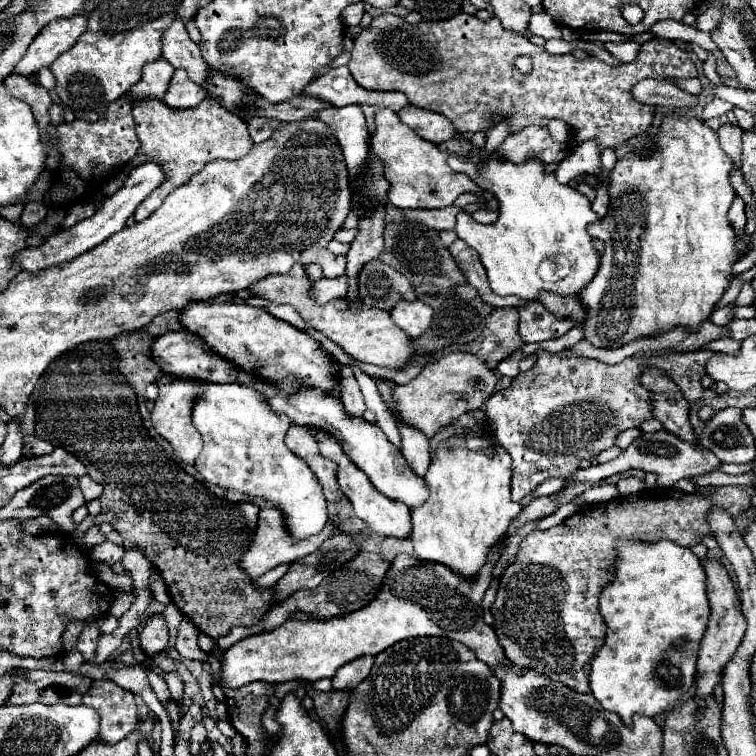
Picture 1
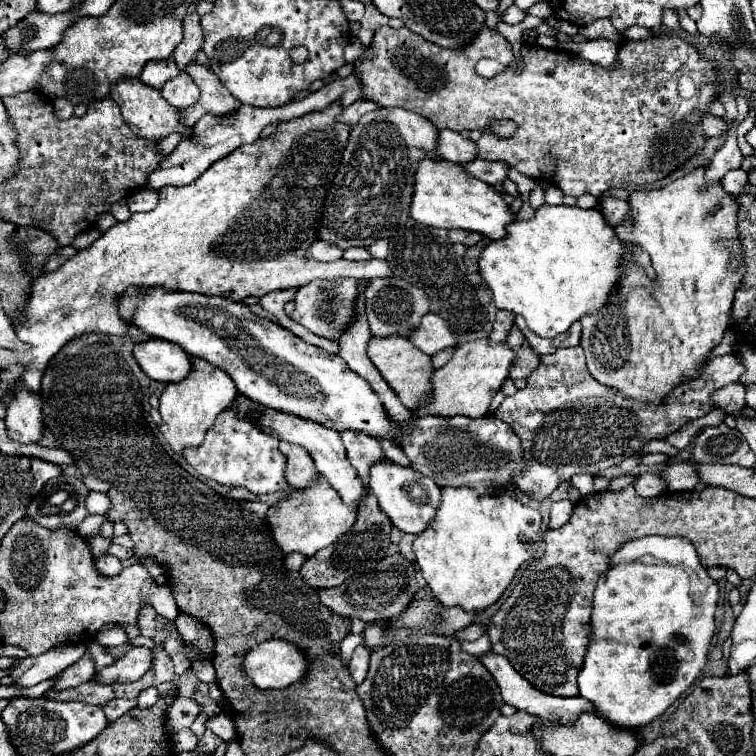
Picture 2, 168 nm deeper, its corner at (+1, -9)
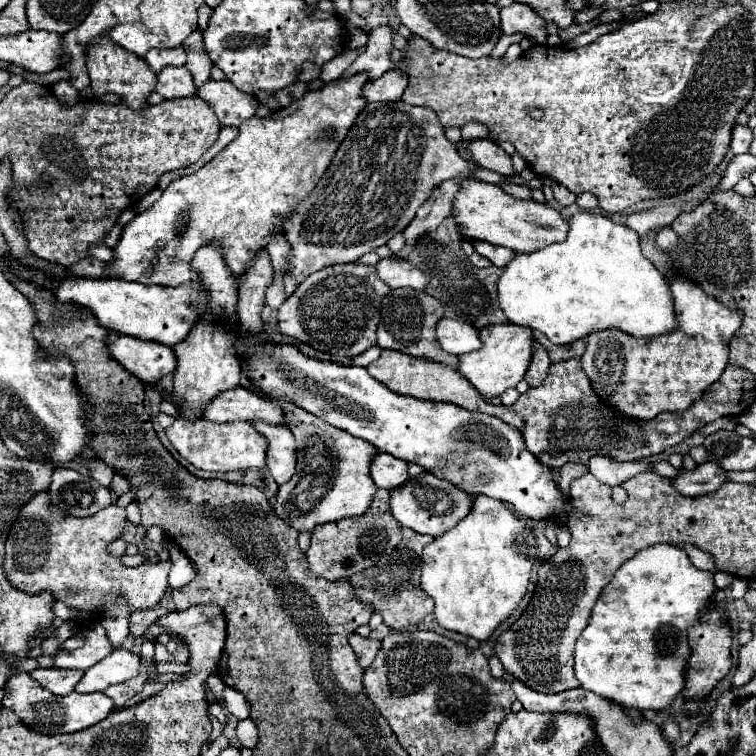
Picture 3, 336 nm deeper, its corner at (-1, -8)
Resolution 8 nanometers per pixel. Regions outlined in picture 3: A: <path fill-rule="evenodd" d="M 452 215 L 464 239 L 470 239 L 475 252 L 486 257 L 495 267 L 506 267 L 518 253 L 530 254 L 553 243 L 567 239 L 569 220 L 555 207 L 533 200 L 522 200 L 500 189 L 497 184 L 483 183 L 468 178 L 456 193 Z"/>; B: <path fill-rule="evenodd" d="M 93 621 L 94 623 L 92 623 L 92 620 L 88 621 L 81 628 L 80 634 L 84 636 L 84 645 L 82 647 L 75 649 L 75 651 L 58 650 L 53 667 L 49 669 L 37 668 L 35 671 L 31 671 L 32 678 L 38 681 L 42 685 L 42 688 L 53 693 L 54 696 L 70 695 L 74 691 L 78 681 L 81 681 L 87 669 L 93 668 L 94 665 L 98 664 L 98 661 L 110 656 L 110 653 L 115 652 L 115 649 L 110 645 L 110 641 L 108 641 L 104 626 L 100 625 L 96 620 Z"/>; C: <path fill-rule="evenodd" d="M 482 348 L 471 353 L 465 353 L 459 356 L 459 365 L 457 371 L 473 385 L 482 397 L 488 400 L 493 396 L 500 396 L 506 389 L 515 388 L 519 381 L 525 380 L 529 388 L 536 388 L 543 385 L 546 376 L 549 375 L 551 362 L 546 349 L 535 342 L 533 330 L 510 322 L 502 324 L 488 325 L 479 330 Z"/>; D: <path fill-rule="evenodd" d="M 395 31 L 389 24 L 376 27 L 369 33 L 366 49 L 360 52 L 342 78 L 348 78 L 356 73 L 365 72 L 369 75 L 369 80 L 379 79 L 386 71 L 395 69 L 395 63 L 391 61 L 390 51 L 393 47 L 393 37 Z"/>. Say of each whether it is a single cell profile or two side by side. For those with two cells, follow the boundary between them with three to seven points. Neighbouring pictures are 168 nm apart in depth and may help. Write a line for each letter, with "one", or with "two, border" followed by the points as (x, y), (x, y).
A: two, border (470, 239), (486, 240), (492, 244), (506, 246), (516, 254)
B: two, border (53, 666), (78, 669), (83, 672)
C: two, border (534, 341), (532, 343), (531, 361), (526, 368), (523, 379)
D: one

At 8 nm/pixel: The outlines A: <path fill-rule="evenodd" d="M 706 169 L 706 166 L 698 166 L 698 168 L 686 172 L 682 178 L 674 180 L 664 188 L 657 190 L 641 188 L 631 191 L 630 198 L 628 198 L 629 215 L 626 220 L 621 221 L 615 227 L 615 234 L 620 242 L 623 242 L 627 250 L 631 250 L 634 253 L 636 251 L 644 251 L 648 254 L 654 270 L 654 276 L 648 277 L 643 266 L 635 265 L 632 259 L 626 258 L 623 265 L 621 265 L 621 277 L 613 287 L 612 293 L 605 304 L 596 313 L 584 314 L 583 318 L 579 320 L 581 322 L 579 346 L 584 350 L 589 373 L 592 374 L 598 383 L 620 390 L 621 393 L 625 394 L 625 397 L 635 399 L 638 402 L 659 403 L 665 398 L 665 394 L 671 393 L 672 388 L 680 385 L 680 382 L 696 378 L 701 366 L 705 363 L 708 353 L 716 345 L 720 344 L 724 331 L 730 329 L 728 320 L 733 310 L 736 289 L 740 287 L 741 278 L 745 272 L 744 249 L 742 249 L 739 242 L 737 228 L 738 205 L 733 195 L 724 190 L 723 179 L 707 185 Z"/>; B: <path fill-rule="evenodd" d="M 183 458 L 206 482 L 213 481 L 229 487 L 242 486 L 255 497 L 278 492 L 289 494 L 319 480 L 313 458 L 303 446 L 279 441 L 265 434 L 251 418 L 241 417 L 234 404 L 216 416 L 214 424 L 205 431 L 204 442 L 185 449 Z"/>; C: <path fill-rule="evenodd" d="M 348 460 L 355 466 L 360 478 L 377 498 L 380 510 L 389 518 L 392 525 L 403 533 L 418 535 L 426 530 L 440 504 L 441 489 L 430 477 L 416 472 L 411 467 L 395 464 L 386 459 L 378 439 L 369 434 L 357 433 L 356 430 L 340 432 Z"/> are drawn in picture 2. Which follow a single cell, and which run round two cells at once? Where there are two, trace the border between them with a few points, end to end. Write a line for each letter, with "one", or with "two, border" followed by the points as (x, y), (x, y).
A: one
B: two, border (280, 441), (278, 448), (286, 459), (284, 476), (287, 484), (292, 489)
C: two, border (385, 459), (379, 459), (369, 467), (368, 487)

